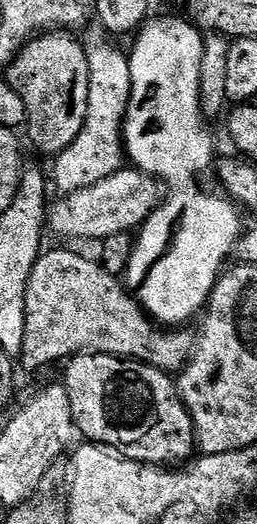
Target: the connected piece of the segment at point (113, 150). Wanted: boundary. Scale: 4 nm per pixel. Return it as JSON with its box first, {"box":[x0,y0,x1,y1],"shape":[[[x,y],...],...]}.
{"box":[51,24,133,195],"shape":[[[93,24],[85,32],[83,45],[89,65],[87,120],[83,124],[83,132],[79,132],[79,136],[75,136],[73,143],[62,154],[56,155],[57,167],[54,168],[53,174],[51,172],[51,178],[54,183],[57,181],[62,195],[73,194],[77,190],[87,188],[91,184],[111,176],[116,170],[122,169],[127,158],[123,131],[125,129],[125,113],[129,108],[133,91],[129,55],[124,49],[121,51],[119,47],[109,43],[111,38],[104,26]]]}

